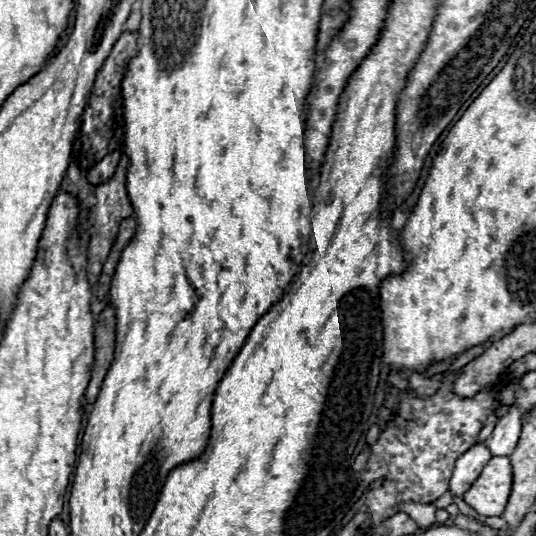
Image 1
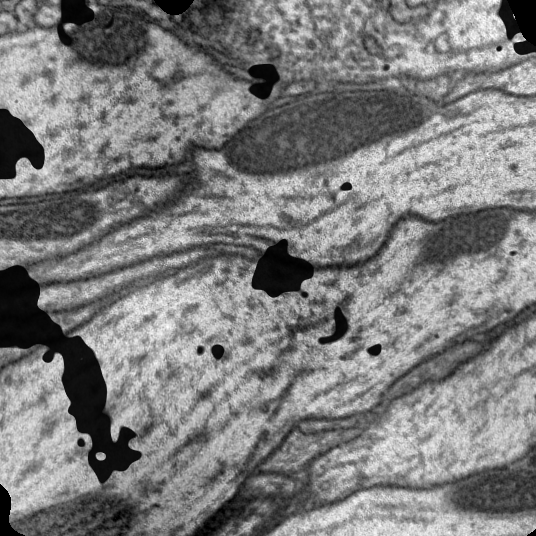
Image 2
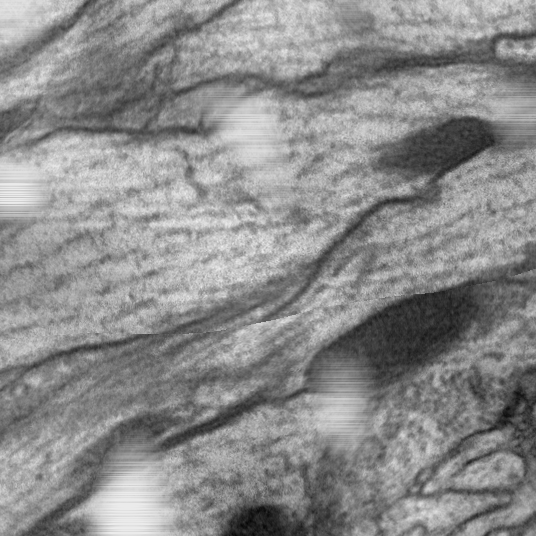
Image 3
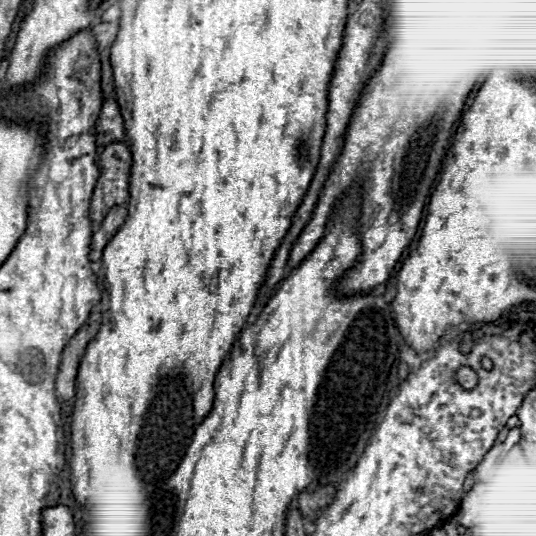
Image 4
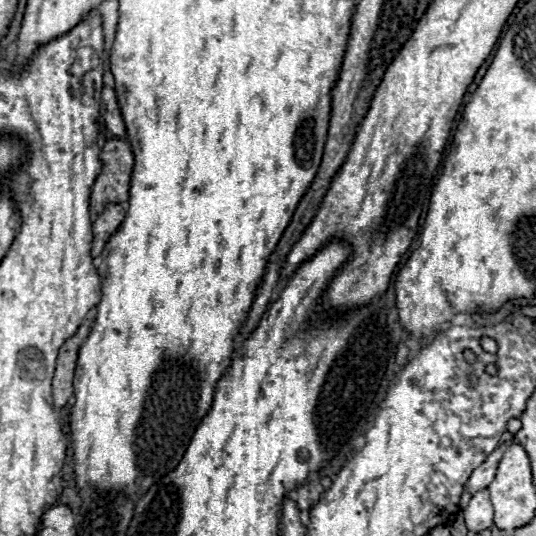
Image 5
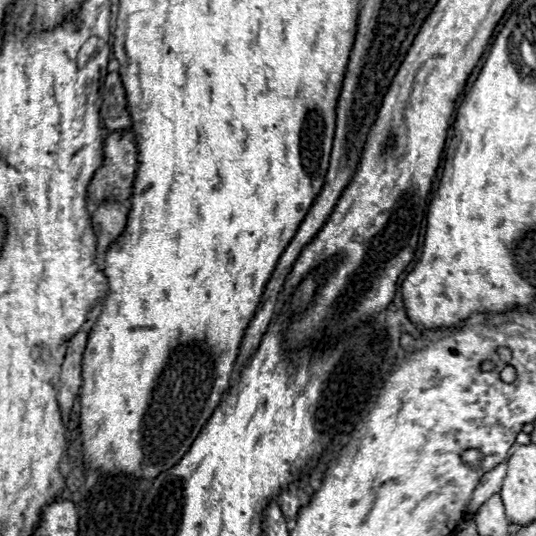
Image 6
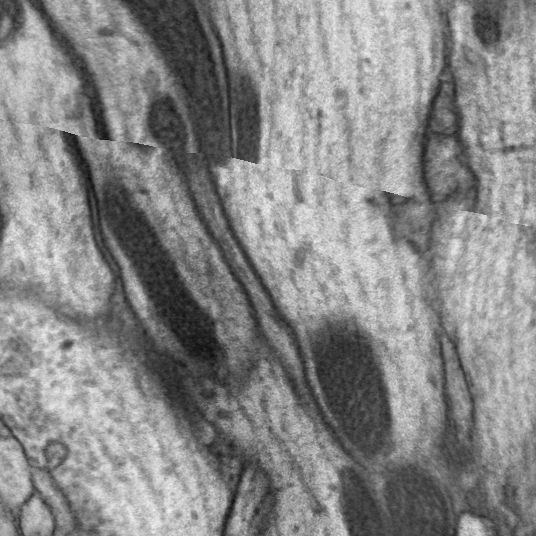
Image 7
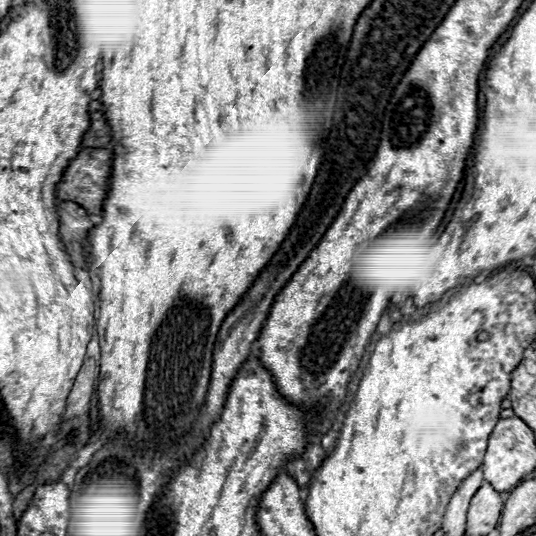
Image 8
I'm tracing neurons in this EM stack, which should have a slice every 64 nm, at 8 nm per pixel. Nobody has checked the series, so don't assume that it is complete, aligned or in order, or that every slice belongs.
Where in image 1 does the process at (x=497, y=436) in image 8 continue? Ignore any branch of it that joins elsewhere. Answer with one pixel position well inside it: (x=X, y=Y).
(x=488, y=495)

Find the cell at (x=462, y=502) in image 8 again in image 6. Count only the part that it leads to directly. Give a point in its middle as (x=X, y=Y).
(x=491, y=484)

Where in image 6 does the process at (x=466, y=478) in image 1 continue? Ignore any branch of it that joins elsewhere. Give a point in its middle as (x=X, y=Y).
(x=494, y=524)

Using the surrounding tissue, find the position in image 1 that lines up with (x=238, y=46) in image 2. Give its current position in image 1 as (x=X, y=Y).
(x=465, y=367)

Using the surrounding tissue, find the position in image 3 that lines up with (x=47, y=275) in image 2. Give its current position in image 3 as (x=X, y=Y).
(x=77, y=410)

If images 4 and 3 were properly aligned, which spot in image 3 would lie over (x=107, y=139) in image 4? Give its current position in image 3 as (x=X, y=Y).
(x=140, y=113)

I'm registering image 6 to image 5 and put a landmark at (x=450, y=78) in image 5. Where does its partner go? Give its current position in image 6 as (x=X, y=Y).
(x=444, y=91)

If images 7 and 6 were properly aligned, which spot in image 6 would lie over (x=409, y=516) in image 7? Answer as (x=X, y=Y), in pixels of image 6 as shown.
(x=120, y=513)

